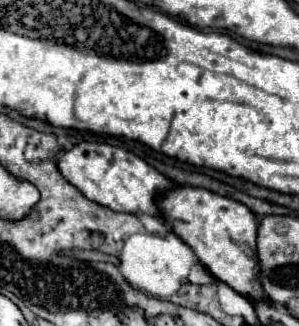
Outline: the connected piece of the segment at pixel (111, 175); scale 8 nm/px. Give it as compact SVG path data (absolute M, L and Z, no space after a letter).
M80 141L72 149L64 151L62 157L58 159L58 171L68 183L78 187L88 199L122 213L142 211L152 217L158 217L154 197L172 187L172 181L168 181L162 173L158 173L138 155L122 147L98 143L98 141Z

